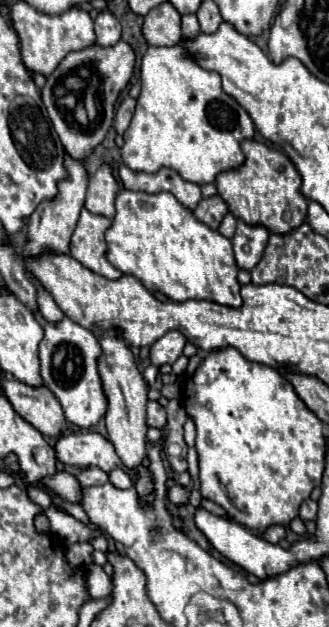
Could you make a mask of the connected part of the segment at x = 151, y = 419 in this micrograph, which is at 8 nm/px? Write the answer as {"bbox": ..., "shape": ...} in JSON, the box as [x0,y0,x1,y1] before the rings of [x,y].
{"bbox":[148,402,166,430],"shape":[[[148,402],[148,424],[158,430],[166,424],[166,410],[158,402]]]}

